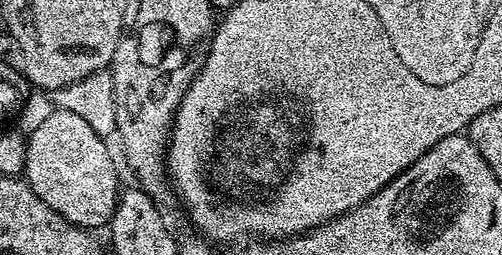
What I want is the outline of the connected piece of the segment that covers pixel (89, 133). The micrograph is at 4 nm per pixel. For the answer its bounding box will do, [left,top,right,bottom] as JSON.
[23,109,119,229]

